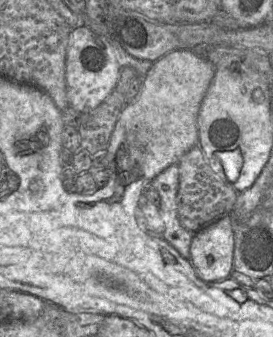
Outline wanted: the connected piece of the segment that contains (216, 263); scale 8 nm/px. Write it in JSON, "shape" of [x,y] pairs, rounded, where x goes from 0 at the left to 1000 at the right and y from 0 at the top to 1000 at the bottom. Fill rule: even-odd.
{"shape":[[[821,638],[711,691],[696,774],[751,837],[842,822],[853,804],[861,668],[846,638]]]}

